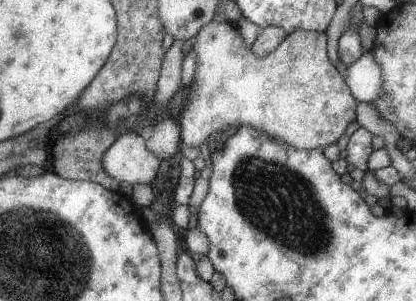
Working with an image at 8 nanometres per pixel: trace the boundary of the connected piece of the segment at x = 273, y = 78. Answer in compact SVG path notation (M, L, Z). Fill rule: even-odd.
M211 21L195 36L192 51L196 54L195 74L190 84L186 104L177 121L181 143L201 146L209 137L231 127L252 128L268 137L280 140L297 150L323 149L335 144L345 129L356 121L359 102L353 97L345 79L327 55L327 35L324 32L298 30L285 37L275 51L257 57L247 47L237 27L227 21Z

